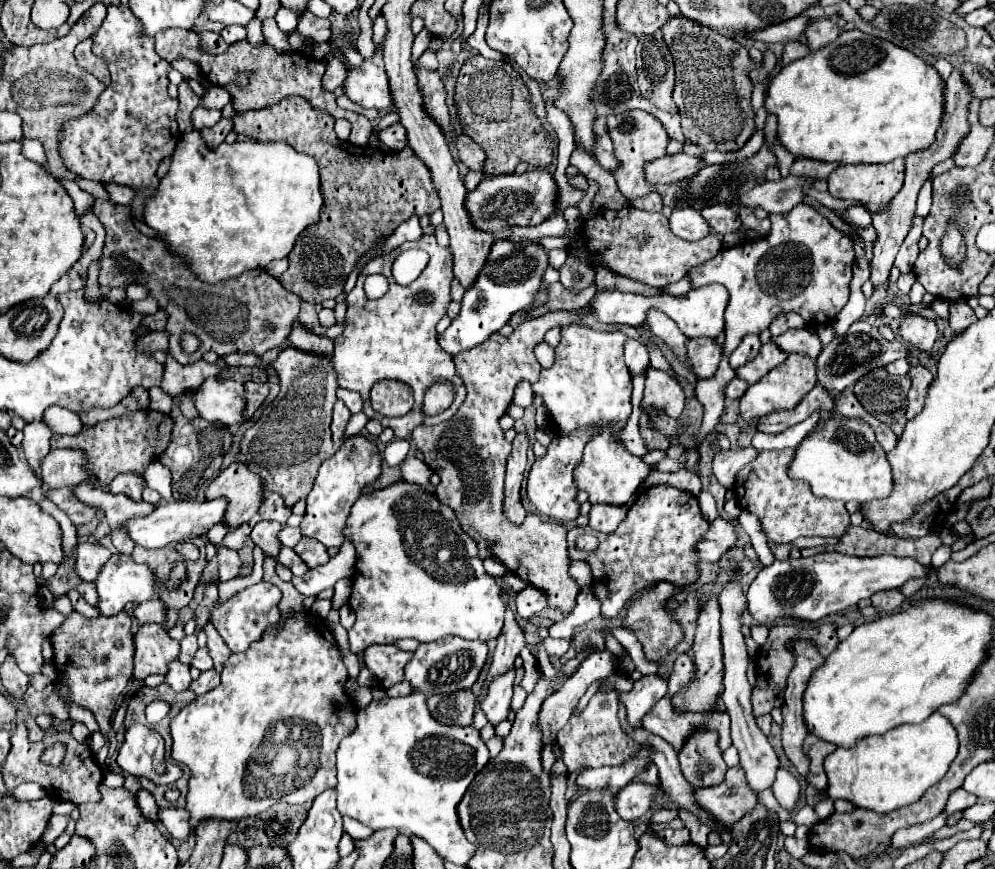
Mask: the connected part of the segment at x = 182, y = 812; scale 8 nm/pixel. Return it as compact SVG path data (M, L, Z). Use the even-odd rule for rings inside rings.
M166 807L158 811L158 819L164 825L164 829L180 841L186 841L186 837L190 835L190 821L188 821L188 811L186 809L178 809L178 807Z

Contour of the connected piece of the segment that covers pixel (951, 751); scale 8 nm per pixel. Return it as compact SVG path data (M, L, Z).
M932 713L926 721L918 725L900 725L884 735L864 737L860 739L860 743L856 743L856 747L852 749L838 747L834 753L826 757L824 773L828 777L828 797L832 801L844 799L850 801L856 809L870 809L882 815L896 811L900 807L916 803L916 799L920 799L928 787L938 783L946 775L952 759L956 757L956 751L958 751L956 731L952 723L948 723L948 719L944 719L944 715L940 713Z

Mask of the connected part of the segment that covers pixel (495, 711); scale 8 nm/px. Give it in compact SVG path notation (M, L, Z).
M514 669L500 675L500 679L494 679L488 687L488 695L482 701L482 711L492 727L496 727L500 721L504 721L510 713L512 681L514 681Z

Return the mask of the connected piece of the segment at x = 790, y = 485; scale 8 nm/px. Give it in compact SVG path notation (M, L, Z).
M794 449L782 451L758 451L758 457L744 465L734 479L734 495L744 511L754 513L766 535L774 543L792 543L796 537L840 537L850 527L850 513L844 503L820 499L812 495L812 489L804 481L788 477L786 469L792 461Z

